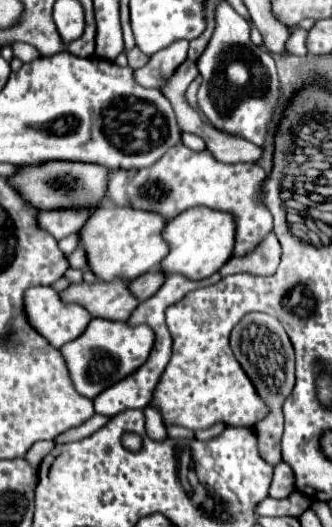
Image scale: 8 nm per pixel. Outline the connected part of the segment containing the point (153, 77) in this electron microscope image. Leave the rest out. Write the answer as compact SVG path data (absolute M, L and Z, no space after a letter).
M179 39L177 43L171 43L169 47L157 51L145 67L133 73L137 83L141 87L161 87L161 83L185 61L187 47L189 47L189 41Z

